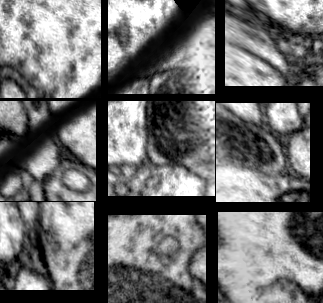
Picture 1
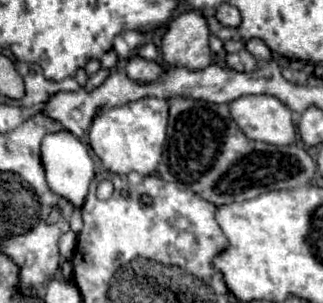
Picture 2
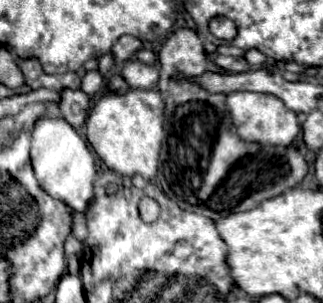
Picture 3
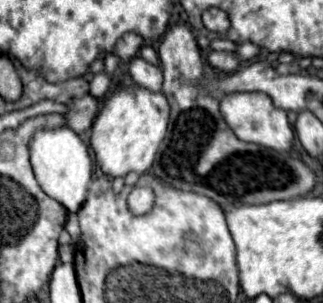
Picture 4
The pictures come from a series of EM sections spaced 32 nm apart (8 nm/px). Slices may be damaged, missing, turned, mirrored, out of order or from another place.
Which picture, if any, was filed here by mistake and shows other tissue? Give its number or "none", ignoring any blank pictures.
none

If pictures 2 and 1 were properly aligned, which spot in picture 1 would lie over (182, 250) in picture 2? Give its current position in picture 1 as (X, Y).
(163, 256)

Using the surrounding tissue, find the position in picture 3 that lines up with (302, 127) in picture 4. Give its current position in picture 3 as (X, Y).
(309, 125)

